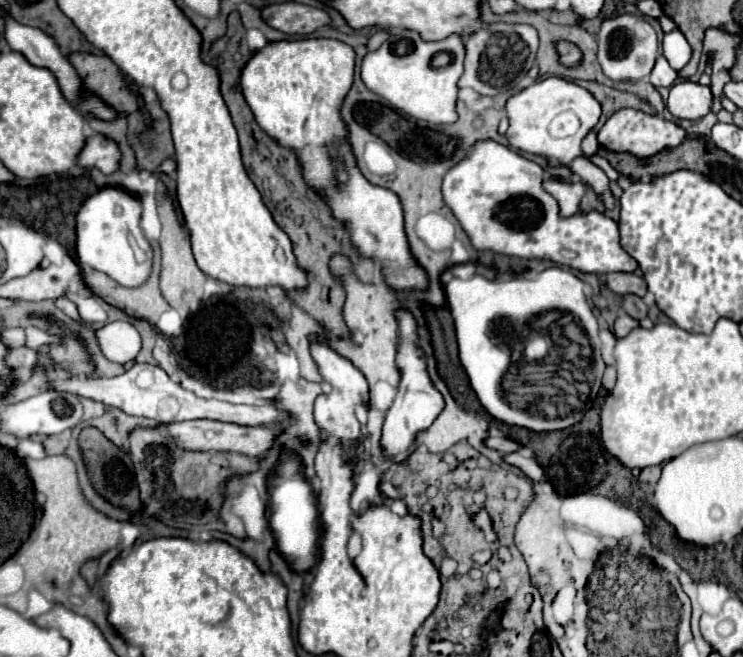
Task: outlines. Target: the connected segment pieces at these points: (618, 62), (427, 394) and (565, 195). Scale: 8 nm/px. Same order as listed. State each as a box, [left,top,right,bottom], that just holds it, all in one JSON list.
[[598,13,658,81],[382,311,444,457],[544,179,588,217]]

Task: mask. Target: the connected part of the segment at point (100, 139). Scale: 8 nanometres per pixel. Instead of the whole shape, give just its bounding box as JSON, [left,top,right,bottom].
[78,135,120,175]

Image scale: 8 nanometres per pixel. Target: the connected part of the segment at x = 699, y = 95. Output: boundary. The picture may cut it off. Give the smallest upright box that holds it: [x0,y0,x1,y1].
[666,81,712,119]

